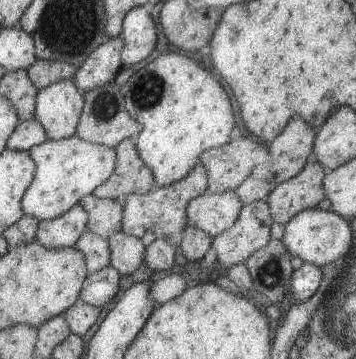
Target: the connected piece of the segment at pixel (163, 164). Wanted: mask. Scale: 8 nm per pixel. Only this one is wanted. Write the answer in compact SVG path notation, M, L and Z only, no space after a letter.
M165 52L164 54L160 54L160 56L156 56L154 60L148 62L145 66L142 66L139 70L136 70L125 82L123 86L123 99L125 100L125 109L127 110L128 116L132 120L139 122L142 125L142 130L133 137L133 141L138 153L138 156L142 159L142 162L151 170L151 173L154 177L154 182L156 187L165 187L181 178L184 178L193 168L194 165L198 163L198 158L200 154L204 152L204 150L219 147L223 144L226 144L230 138L228 134L230 134L230 130L234 128L234 118L232 117L232 108L230 107L230 102L228 101L228 96L222 89L222 86L218 83L218 81L212 78L212 75L207 71L207 69L202 68L202 66L198 66L198 64L194 61L194 59L187 58L186 56L180 55L178 53L173 52Z

